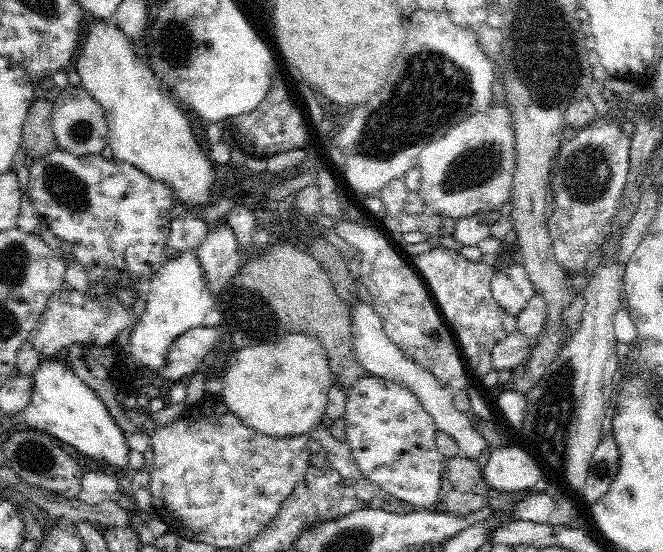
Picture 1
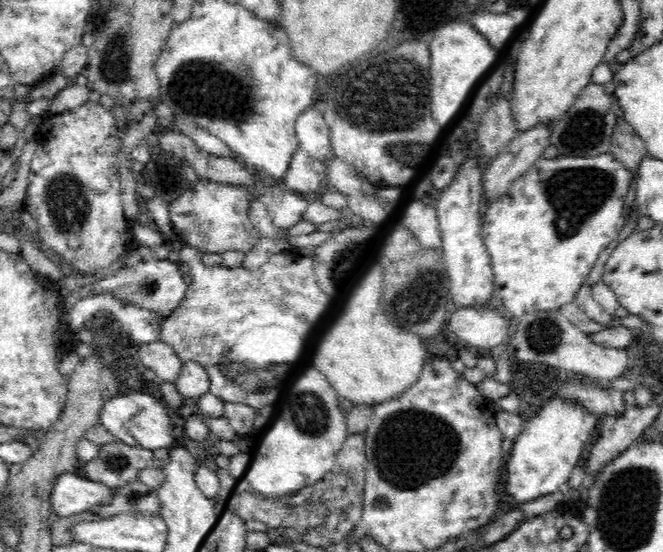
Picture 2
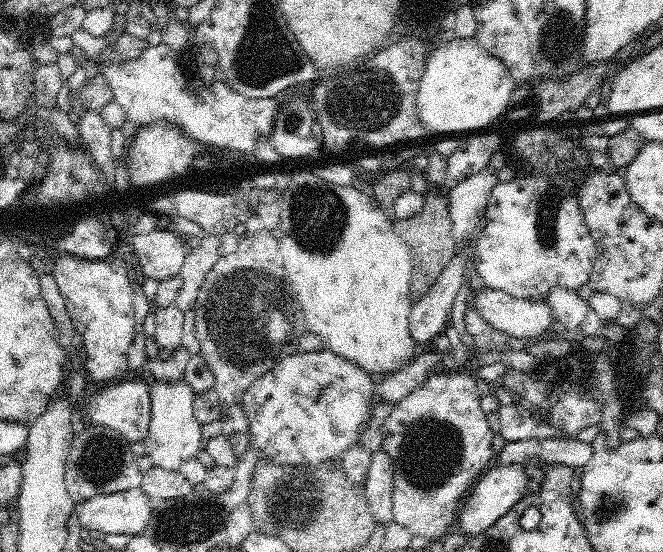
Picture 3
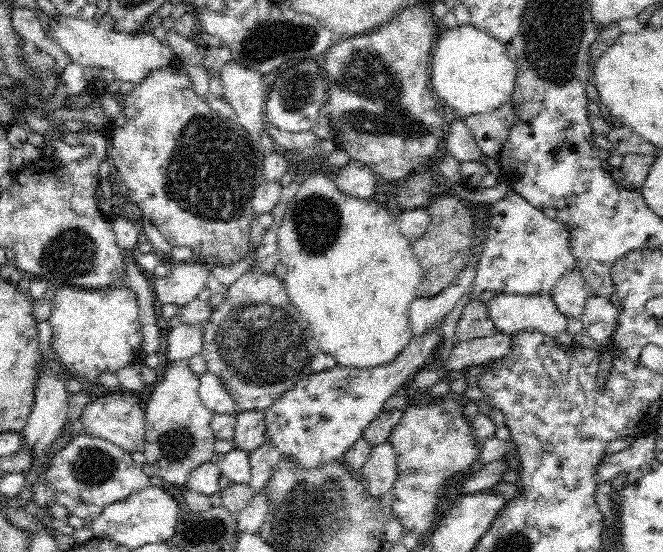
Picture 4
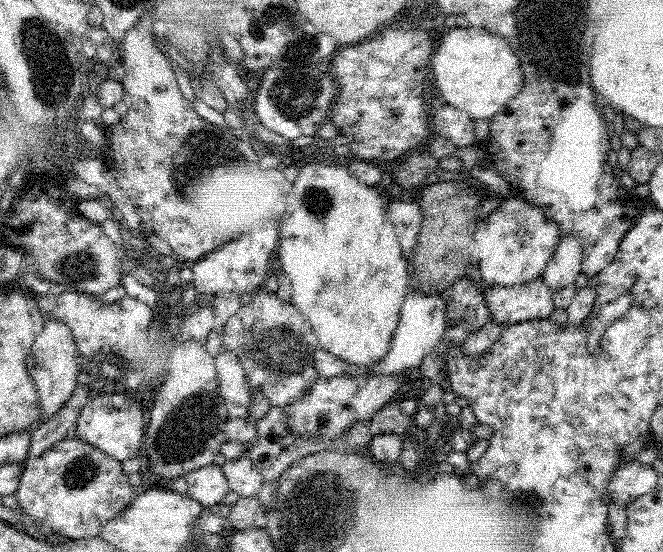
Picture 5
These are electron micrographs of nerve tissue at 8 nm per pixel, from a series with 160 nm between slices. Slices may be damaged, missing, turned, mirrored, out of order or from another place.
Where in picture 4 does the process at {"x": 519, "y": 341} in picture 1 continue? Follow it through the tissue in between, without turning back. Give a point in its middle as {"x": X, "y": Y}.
{"x": 185, "y": 340}

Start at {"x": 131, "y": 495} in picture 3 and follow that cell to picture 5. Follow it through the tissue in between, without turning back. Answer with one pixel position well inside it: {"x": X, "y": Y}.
{"x": 160, "y": 520}

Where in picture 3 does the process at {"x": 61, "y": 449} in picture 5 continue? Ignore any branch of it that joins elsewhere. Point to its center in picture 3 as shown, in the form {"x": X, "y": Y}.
{"x": 96, "y": 462}

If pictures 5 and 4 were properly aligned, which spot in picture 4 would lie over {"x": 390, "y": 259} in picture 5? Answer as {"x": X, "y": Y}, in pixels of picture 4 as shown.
{"x": 394, "y": 266}

